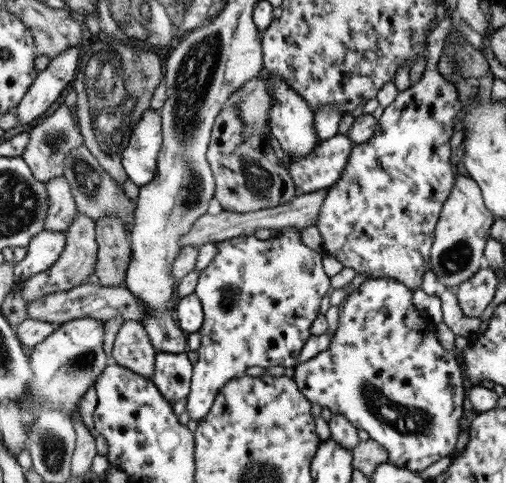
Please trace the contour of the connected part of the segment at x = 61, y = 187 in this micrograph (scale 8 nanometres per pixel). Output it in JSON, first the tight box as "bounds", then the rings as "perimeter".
{"bounds":[43,176,78,233],"perimeter":[[[59,176],[49,180],[46,188],[49,204],[43,229],[65,233],[78,214],[70,184],[64,176]]]}

